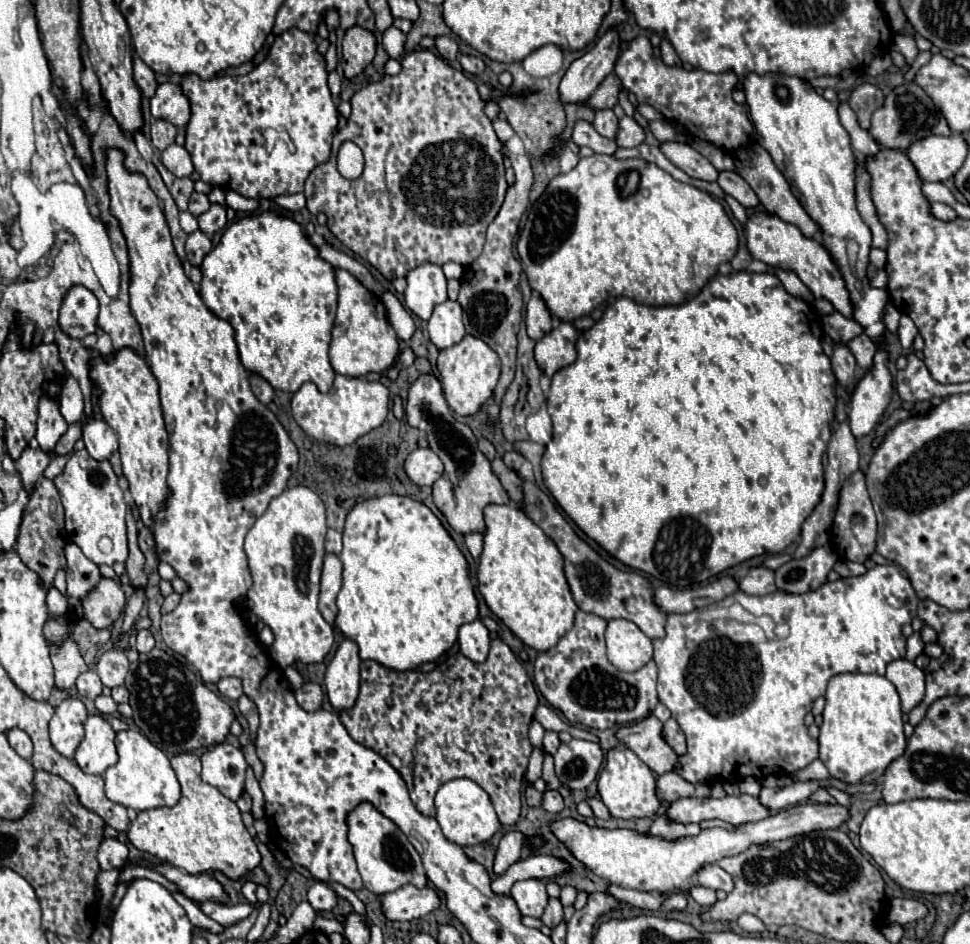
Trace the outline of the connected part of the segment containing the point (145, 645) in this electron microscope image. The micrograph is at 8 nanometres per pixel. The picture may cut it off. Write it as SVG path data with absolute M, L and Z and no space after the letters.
M140 631L140 633L138 633L136 649L138 649L140 653L146 653L146 651L154 649L154 637L152 637L152 633L150 633L150 631Z

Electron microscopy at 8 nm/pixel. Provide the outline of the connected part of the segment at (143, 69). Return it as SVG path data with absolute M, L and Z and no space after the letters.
M134 59L134 81L136 81L138 89L142 91L142 95L148 99L154 95L154 91L158 87L154 71L142 59Z

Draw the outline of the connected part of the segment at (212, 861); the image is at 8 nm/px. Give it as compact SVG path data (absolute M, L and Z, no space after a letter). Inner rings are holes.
M180 753L176 757L172 757L172 769L178 775L178 781L182 783L182 797L174 807L158 807L158 809L148 809L138 813L138 817L130 823L128 829L128 839L130 843L140 849L146 851L170 865L176 865L192 875L198 873L212 873L212 871L220 871L224 873L228 879L240 879L246 873L254 871L262 857L258 853L258 847L252 839L252 835L248 833L248 829L242 823L242 813L236 807L236 803L228 797L224 797L216 787L208 785L202 781L200 777L200 757L194 753Z

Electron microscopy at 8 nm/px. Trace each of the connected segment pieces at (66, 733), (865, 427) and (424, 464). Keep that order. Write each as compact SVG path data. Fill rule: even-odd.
M66 699L54 709L54 717L50 719L50 741L66 759L74 757L84 739L86 717L86 707L80 699Z
M878 351L874 357L874 367L860 379L852 397L848 423L856 437L868 435L876 423L882 419L884 409L892 397L892 377L886 369L888 355Z
M416 449L406 457L404 471L408 473L410 481L416 483L418 487L432 485L444 471L444 465L440 457L432 449Z

